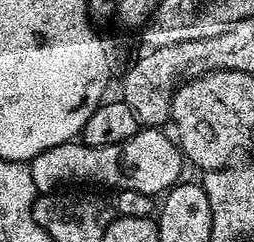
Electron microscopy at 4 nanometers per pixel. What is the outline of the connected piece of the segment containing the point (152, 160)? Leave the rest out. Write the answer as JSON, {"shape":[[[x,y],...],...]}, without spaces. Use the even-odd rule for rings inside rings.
{"shape":[[[143,127],[125,143],[117,143],[109,147],[89,147],[78,140],[66,141],[57,147],[51,147],[49,151],[41,151],[30,161],[33,183],[39,193],[50,193],[60,188],[59,181],[92,181],[95,185],[108,185],[111,189],[128,189],[131,193],[144,193],[151,197],[154,193],[166,194],[174,188],[184,176],[183,165],[185,158],[180,147],[172,138],[163,134],[164,130],[159,127]]]}

